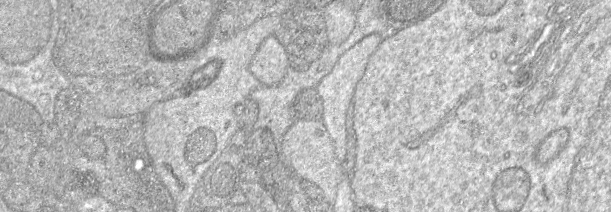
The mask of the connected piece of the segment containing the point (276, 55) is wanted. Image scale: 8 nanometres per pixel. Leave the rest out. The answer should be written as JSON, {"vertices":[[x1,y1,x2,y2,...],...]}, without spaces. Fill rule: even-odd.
{"vertices":[[271,35,259,46,249,69,261,84,273,86,284,78,289,65,285,46]]}

